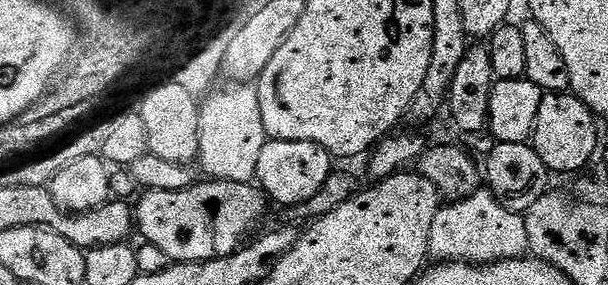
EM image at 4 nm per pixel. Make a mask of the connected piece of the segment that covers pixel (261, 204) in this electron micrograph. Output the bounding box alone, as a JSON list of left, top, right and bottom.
[136,181,267,263]

